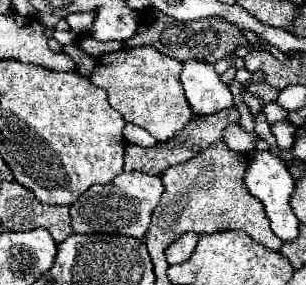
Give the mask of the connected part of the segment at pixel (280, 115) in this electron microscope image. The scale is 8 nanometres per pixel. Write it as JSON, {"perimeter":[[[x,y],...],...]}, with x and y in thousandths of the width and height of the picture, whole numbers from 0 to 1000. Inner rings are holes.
{"perimeter":[[[902,354],[869,361],[869,368],[856,375],[856,389],[863,389],[863,404],[869,404],[869,418],[876,418],[876,432],[882,432],[882,439],[895,439],[895,432],[908,432],[908,425],[935,425],[935,418],[941,418],[941,389],[935,389],[935,382],[922,382]]]}

